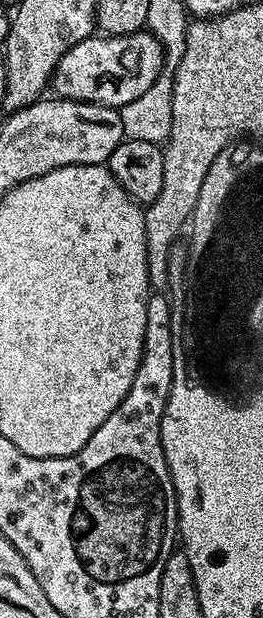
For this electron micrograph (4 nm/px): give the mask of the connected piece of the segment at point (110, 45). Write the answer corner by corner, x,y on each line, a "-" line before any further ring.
147,29
135,31
129,35
93,37
82,40
78,45
74,45
74,49
70,49
64,54
62,61
58,61
58,65
52,71
50,87
61,99
73,99
83,103
101,103
107,107
119,109
130,105
130,101
142,97
142,93
146,93
146,89
150,89
150,85
154,85
154,81
161,78
164,68
164,46

